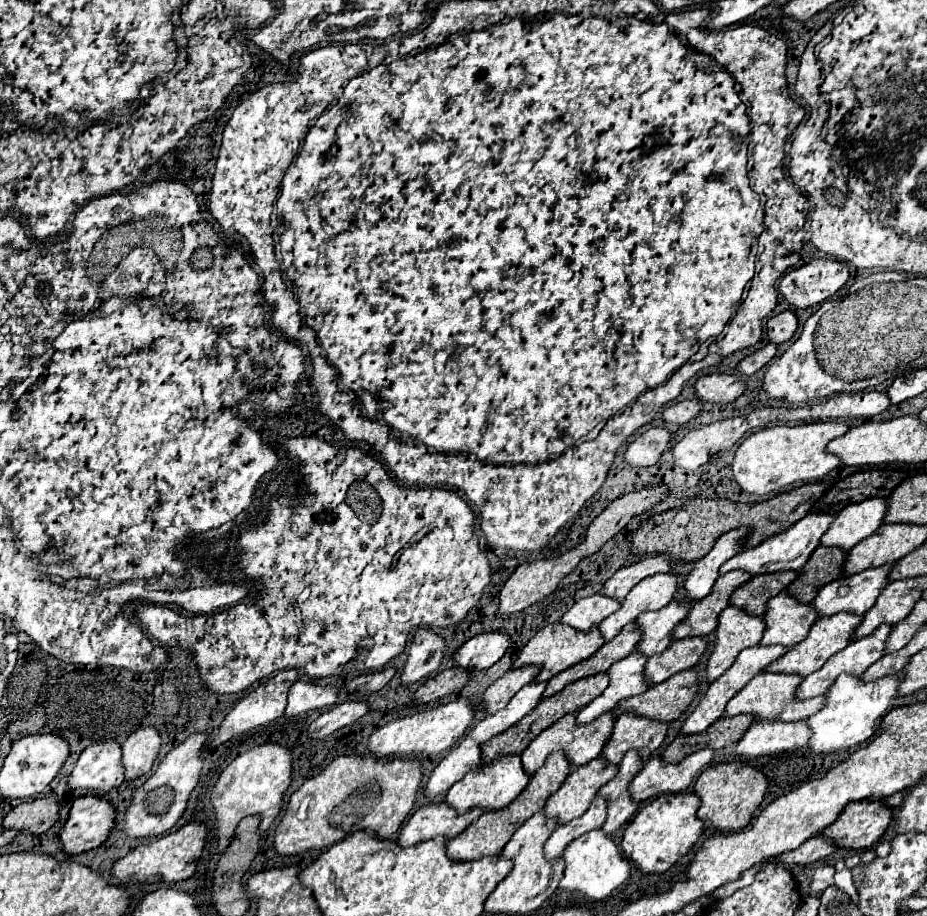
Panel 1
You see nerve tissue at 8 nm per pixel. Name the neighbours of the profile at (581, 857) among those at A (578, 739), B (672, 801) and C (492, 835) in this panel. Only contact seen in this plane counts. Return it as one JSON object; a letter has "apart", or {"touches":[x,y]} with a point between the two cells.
{"A":"apart","B":{"touches":[626,857]},"C":"apart"}

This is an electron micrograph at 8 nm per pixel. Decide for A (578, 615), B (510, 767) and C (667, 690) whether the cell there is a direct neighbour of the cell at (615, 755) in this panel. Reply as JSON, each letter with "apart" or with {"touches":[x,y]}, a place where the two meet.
{"A":"apart","B":"apart","C":{"touches":[644,716]}}

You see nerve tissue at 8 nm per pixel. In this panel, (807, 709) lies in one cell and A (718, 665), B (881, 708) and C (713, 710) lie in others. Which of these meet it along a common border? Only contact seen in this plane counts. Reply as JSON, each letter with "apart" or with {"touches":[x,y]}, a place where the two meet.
{"A":"apart","B":{"touches":[820,709]},"C":{"touches":[739,690]}}

